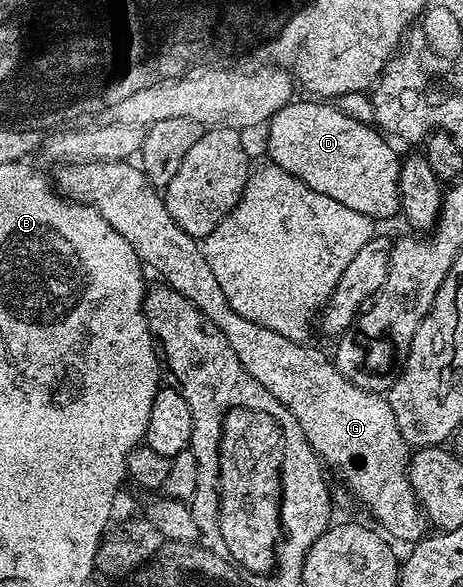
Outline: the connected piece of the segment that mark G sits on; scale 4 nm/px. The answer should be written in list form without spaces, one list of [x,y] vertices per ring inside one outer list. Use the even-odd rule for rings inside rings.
[[[86,160],[54,170],[54,183],[66,199],[89,206],[105,218],[133,246],[140,265],[151,267],[166,287],[189,298],[225,334],[241,366],[297,418],[320,461],[328,469],[335,468],[344,486],[371,511],[378,527],[392,541],[422,540],[429,525],[407,477],[409,445],[401,438],[401,430],[397,430],[397,418],[393,418],[386,395],[367,392],[349,382],[337,370],[334,359],[319,348],[310,348],[310,343],[290,340],[257,322],[249,322],[249,318],[241,318],[229,306],[217,278],[213,278],[200,241],[173,222],[160,189],[147,179],[142,167],[125,160]]]

